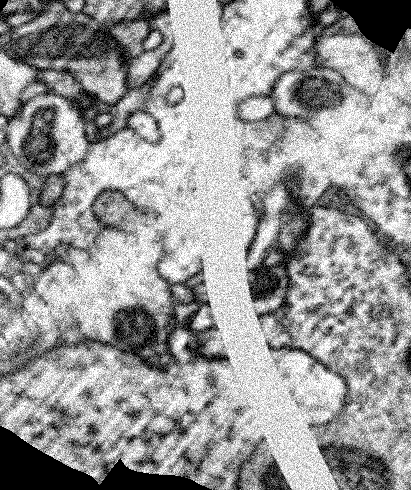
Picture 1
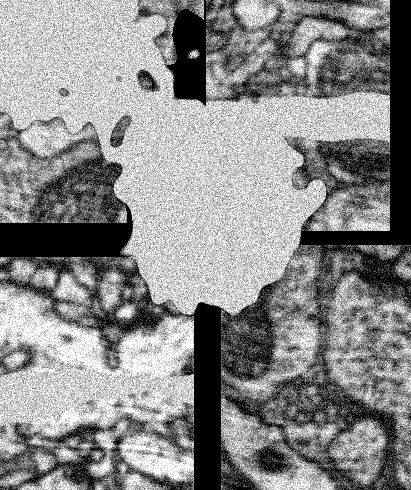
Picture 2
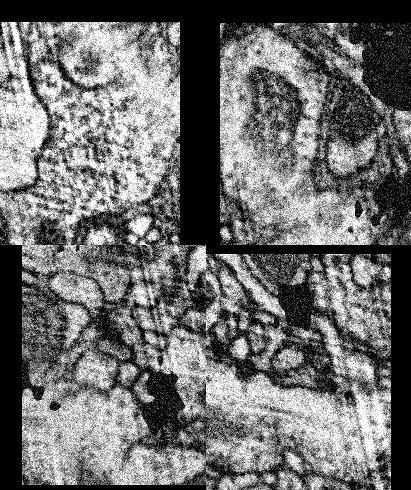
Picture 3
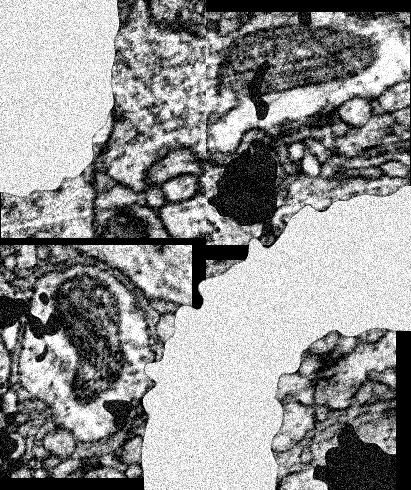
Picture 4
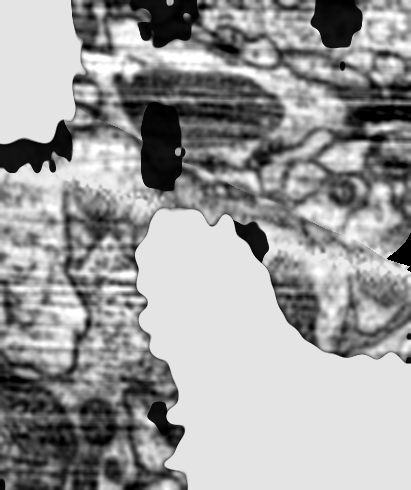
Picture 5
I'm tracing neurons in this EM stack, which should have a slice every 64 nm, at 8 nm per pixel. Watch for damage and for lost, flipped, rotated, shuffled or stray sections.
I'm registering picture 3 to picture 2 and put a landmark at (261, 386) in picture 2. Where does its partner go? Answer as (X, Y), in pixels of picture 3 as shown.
(262, 210)

